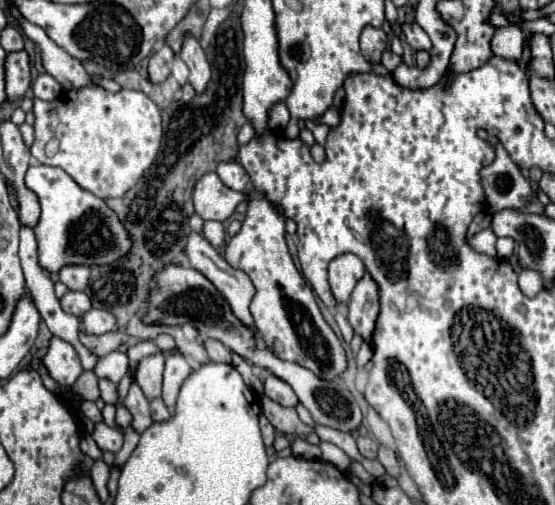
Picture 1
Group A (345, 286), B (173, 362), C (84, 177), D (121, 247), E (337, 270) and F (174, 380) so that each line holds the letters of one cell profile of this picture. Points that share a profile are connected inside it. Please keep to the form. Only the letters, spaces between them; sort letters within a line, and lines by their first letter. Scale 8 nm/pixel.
A E
B F
C
D

